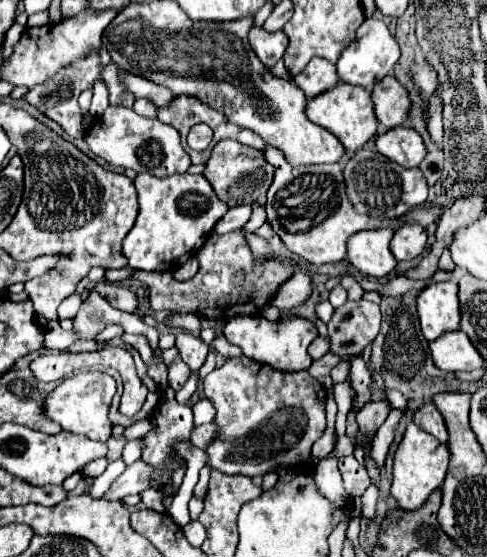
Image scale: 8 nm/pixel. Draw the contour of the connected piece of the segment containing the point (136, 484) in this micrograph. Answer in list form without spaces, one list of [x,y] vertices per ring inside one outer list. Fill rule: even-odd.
[[[142,459],[132,463],[114,483],[112,487],[106,491],[106,499],[112,501],[122,501],[128,495],[136,495],[142,493],[146,489],[152,487],[152,467],[148,467],[148,463],[144,463]]]

